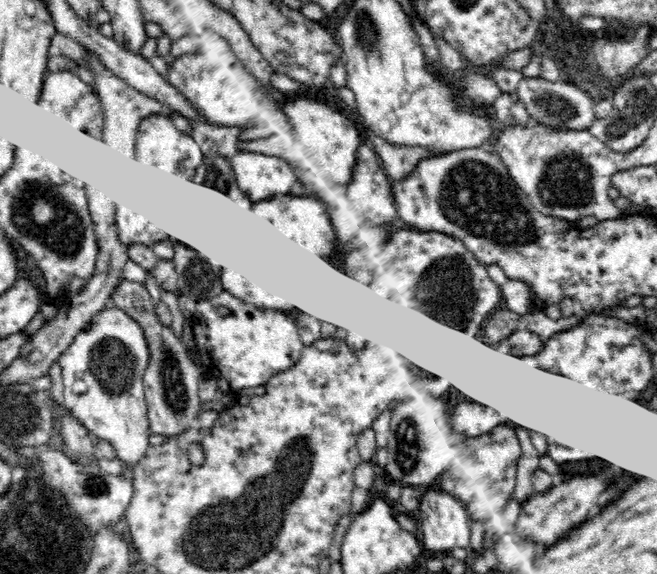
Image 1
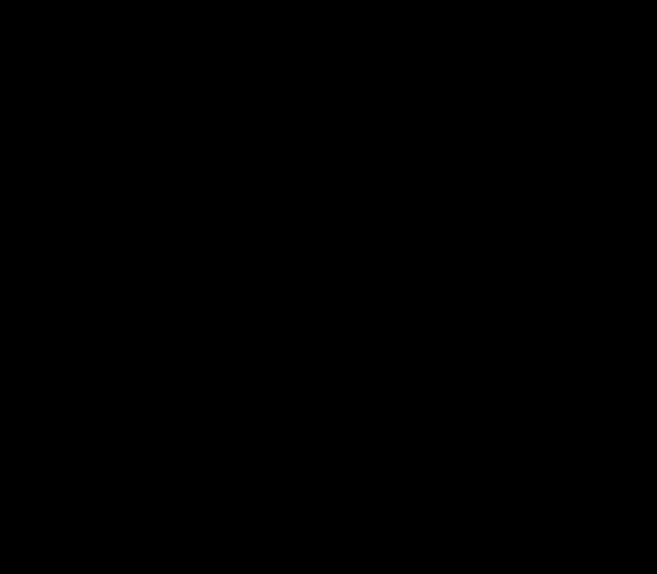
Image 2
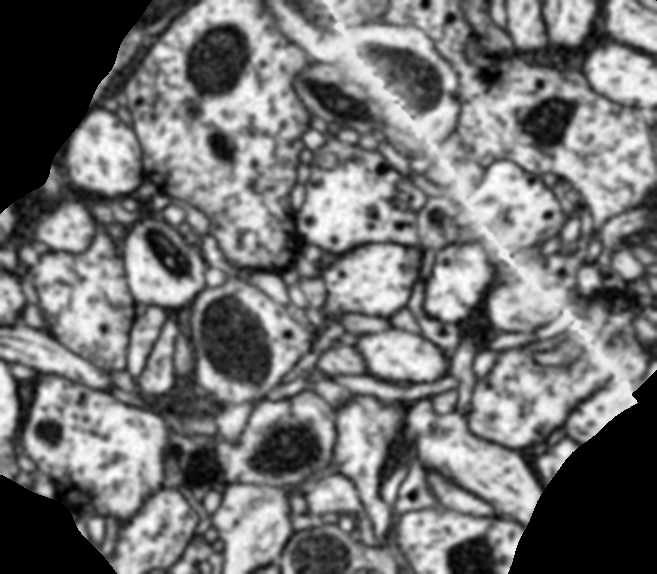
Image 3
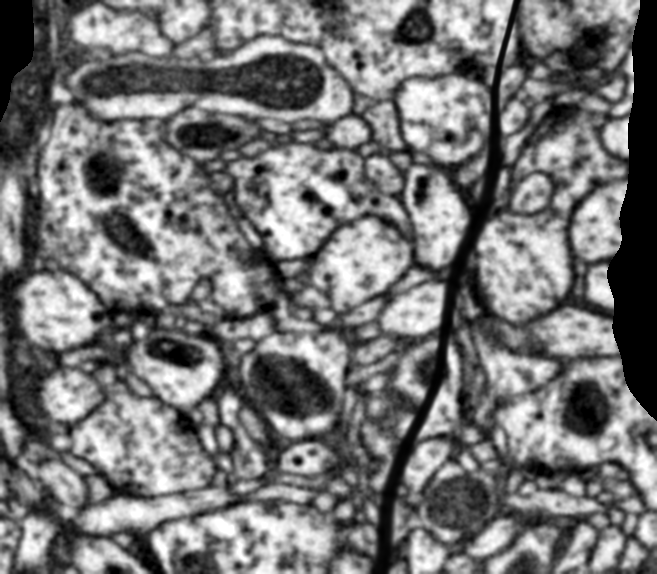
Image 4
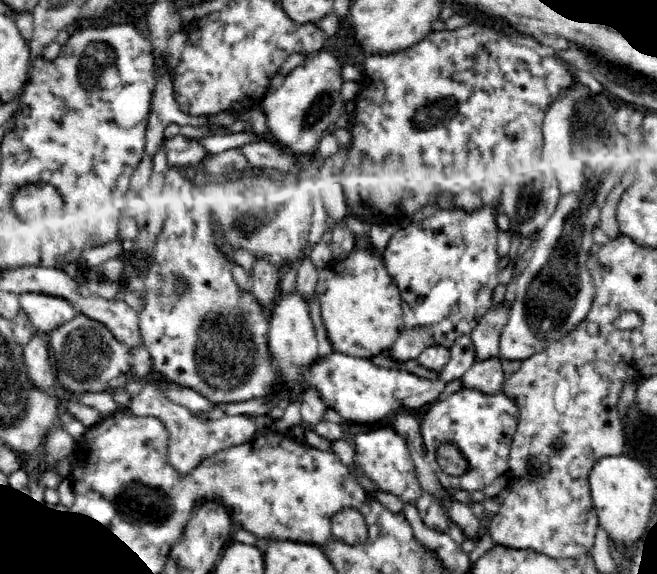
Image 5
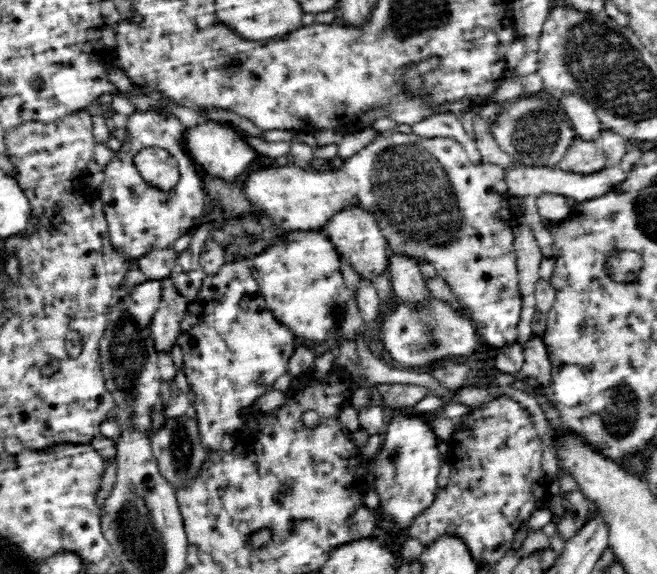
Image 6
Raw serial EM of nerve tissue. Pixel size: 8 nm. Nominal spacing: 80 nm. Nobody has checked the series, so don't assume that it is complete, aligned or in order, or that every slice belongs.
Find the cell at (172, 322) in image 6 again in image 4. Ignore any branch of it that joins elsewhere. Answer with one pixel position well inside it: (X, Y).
(353, 131)

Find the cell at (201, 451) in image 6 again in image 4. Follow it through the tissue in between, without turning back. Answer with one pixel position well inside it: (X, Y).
(200, 135)

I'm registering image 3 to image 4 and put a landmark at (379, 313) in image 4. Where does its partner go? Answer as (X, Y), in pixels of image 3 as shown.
(349, 333)

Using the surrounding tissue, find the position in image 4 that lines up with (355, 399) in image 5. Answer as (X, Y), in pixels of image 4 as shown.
(453, 238)

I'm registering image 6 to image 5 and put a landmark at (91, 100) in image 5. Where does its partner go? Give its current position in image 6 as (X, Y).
(610, 378)

